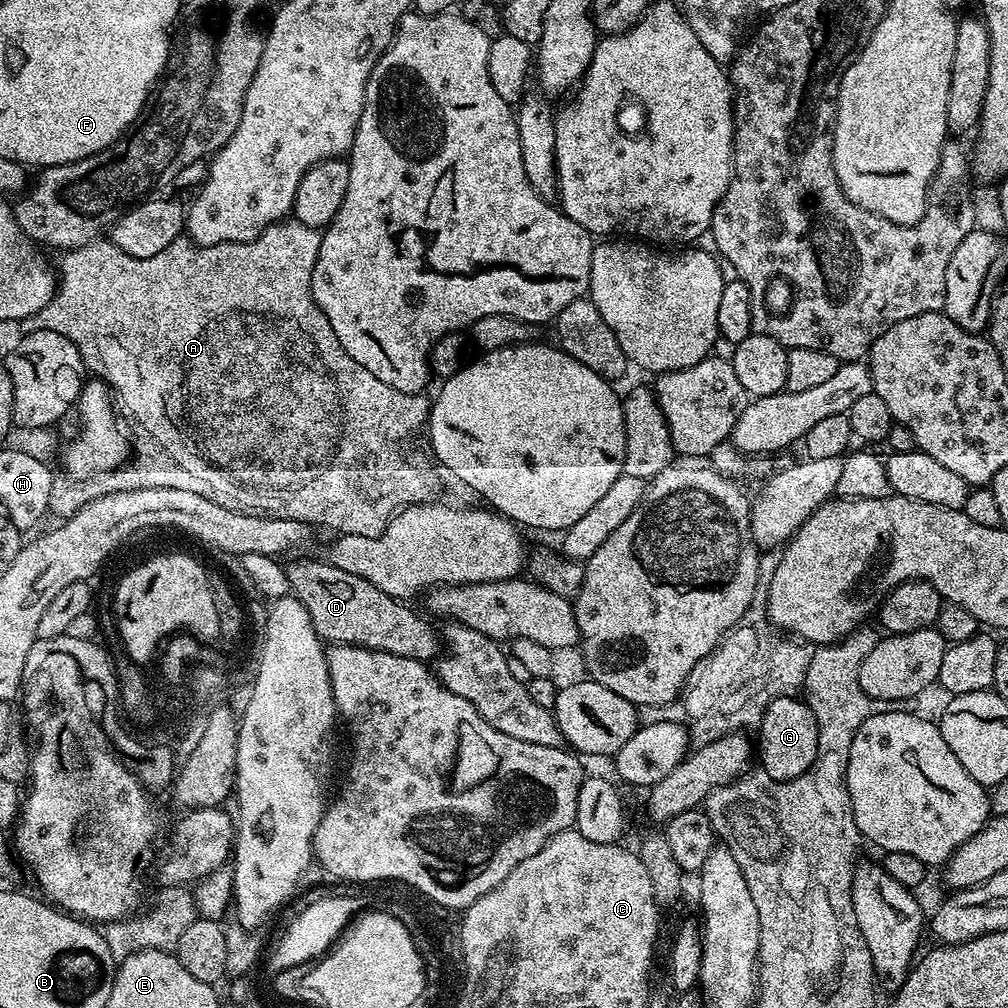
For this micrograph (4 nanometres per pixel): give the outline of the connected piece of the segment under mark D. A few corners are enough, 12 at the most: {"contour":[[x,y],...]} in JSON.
{"contour":[[324,558],[289,563],[329,645],[425,662],[435,632],[405,601]]}

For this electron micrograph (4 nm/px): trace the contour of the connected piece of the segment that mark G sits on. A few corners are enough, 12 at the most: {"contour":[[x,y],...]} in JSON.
{"contour":[[774,698],[761,718],[758,764],[793,780],[818,754],[814,711]]}

